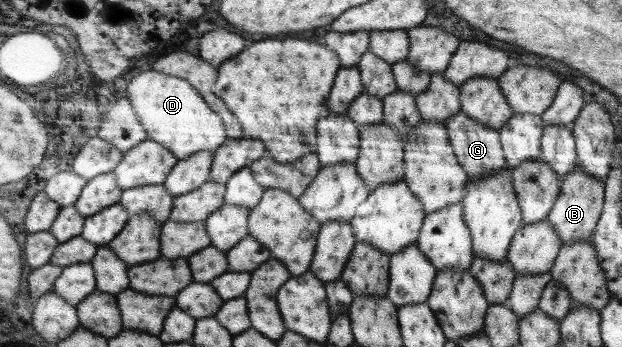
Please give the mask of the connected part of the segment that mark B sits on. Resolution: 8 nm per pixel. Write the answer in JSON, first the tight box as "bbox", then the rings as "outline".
{"bbox":[549,166,605,246],"outline":[[[579,166],[569,172],[562,180],[562,191],[554,207],[551,208],[549,224],[551,228],[555,228],[563,246],[579,240],[591,240],[599,216],[601,216],[602,208],[605,206],[605,184],[601,180],[597,180],[595,176],[587,174],[580,170]]]}

